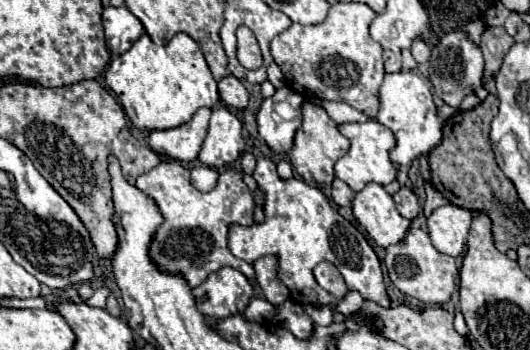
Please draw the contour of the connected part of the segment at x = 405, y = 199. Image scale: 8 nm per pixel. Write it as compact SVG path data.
M402 187L402 189L394 195L394 203L396 203L398 213L400 213L402 217L410 219L410 221L414 221L414 219L418 217L418 213L422 211L422 207L420 207L418 197L414 195L414 191L410 191L410 189L406 189L406 187Z

